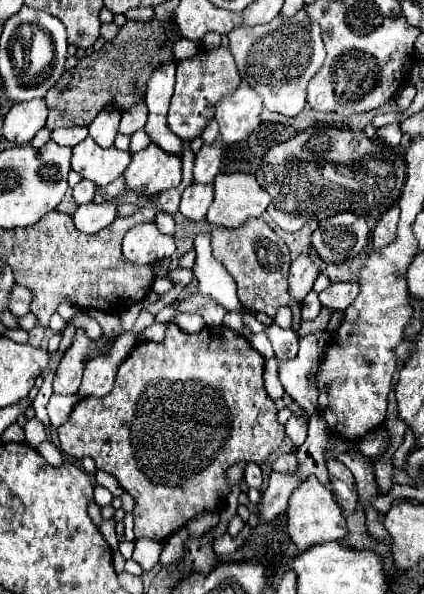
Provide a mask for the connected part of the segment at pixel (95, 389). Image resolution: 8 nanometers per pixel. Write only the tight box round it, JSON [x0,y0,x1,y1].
[77,332,137,398]

